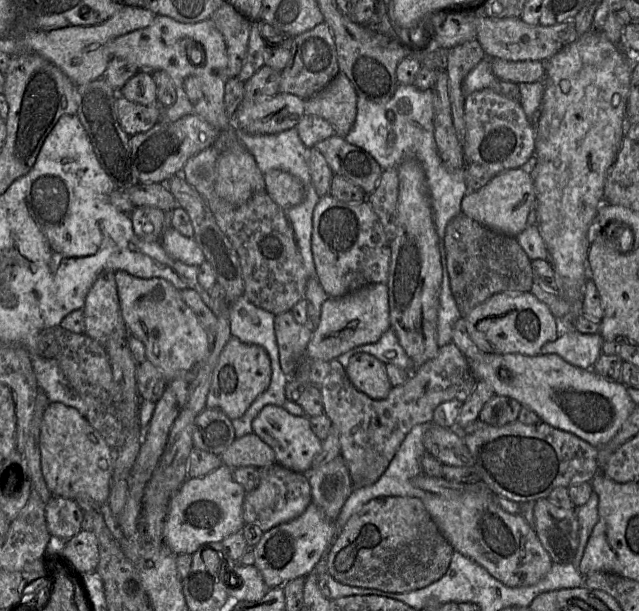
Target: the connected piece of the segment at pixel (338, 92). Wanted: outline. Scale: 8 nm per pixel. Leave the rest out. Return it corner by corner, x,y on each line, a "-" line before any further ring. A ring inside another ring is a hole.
339,71
325,88
304,100
304,112
325,119
337,135
344,137
354,124
357,98
352,83

